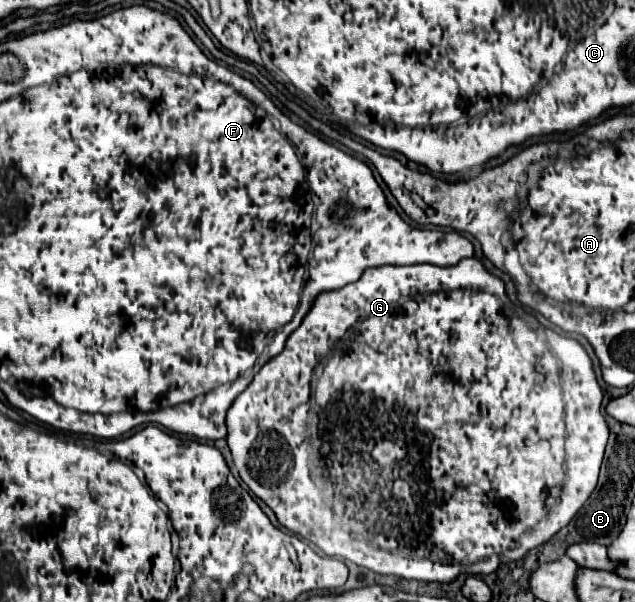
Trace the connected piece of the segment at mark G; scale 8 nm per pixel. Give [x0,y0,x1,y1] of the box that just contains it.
[226,258,610,584]

